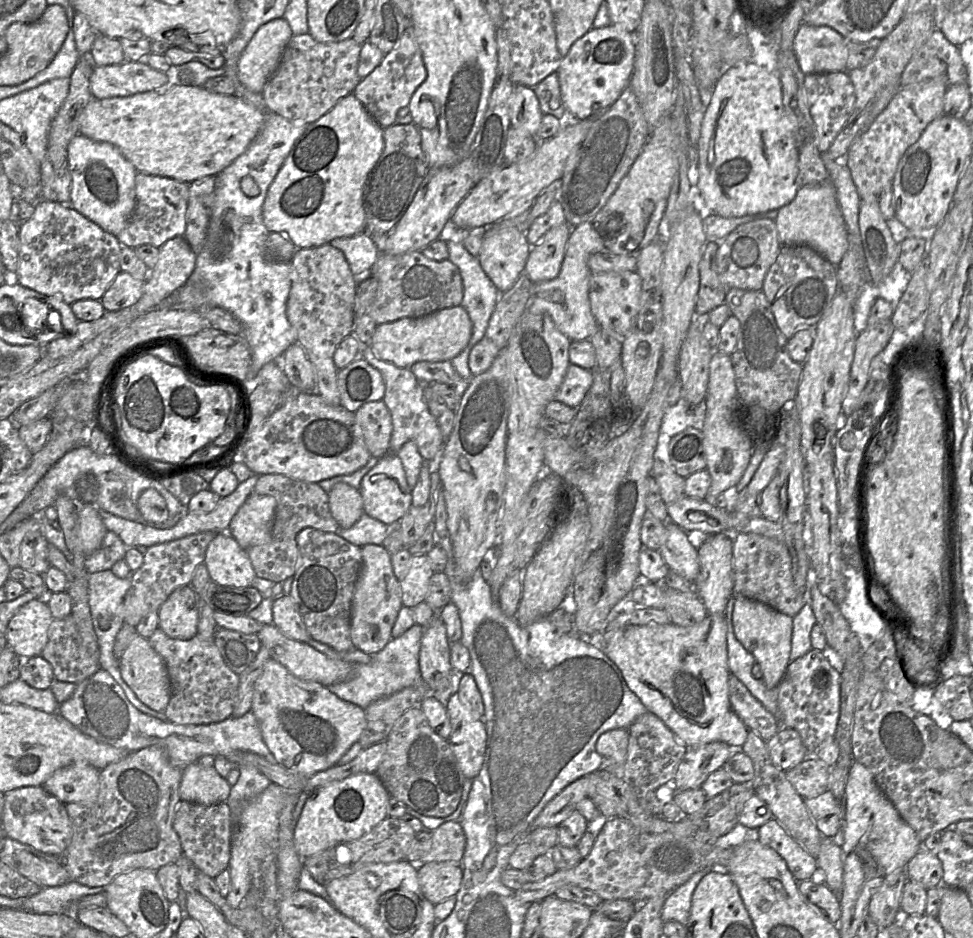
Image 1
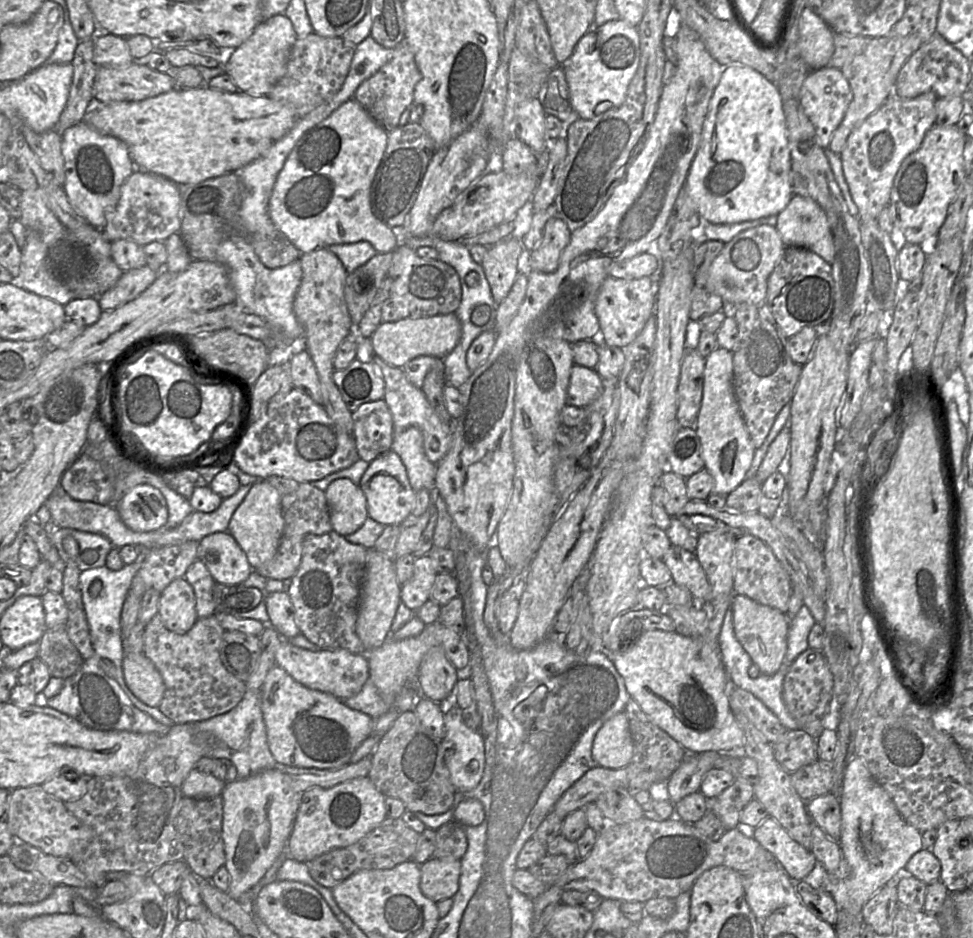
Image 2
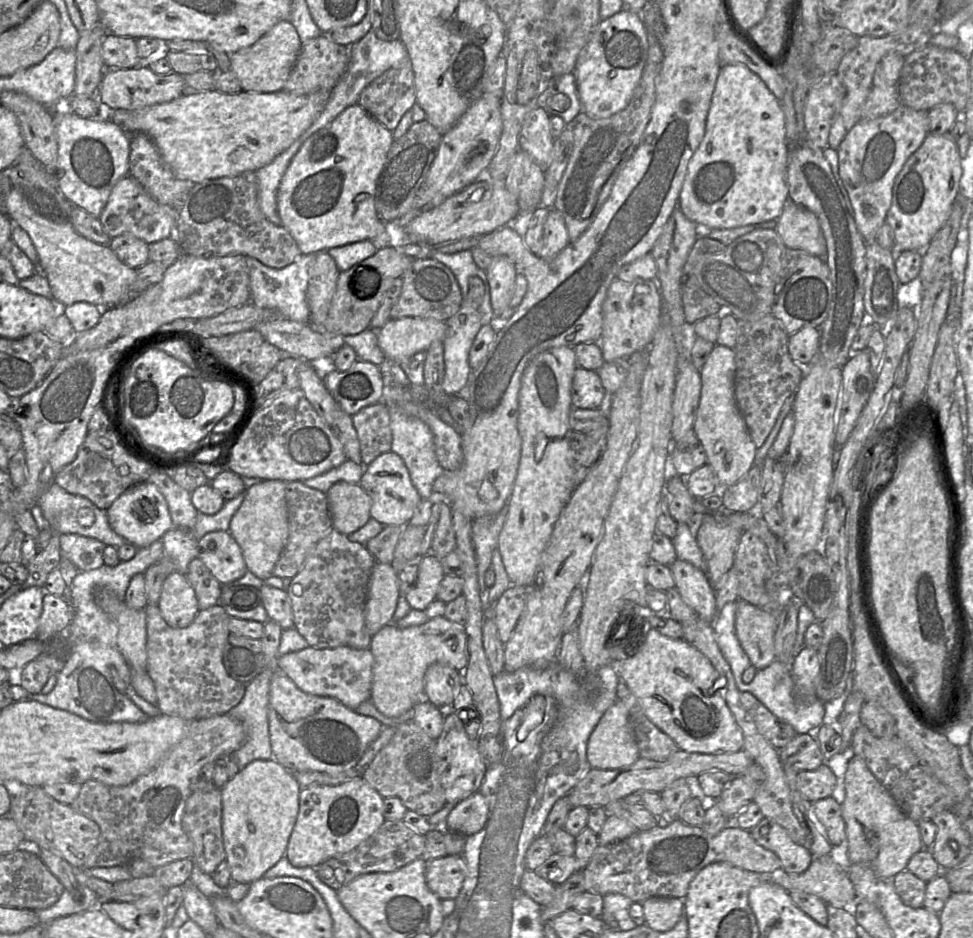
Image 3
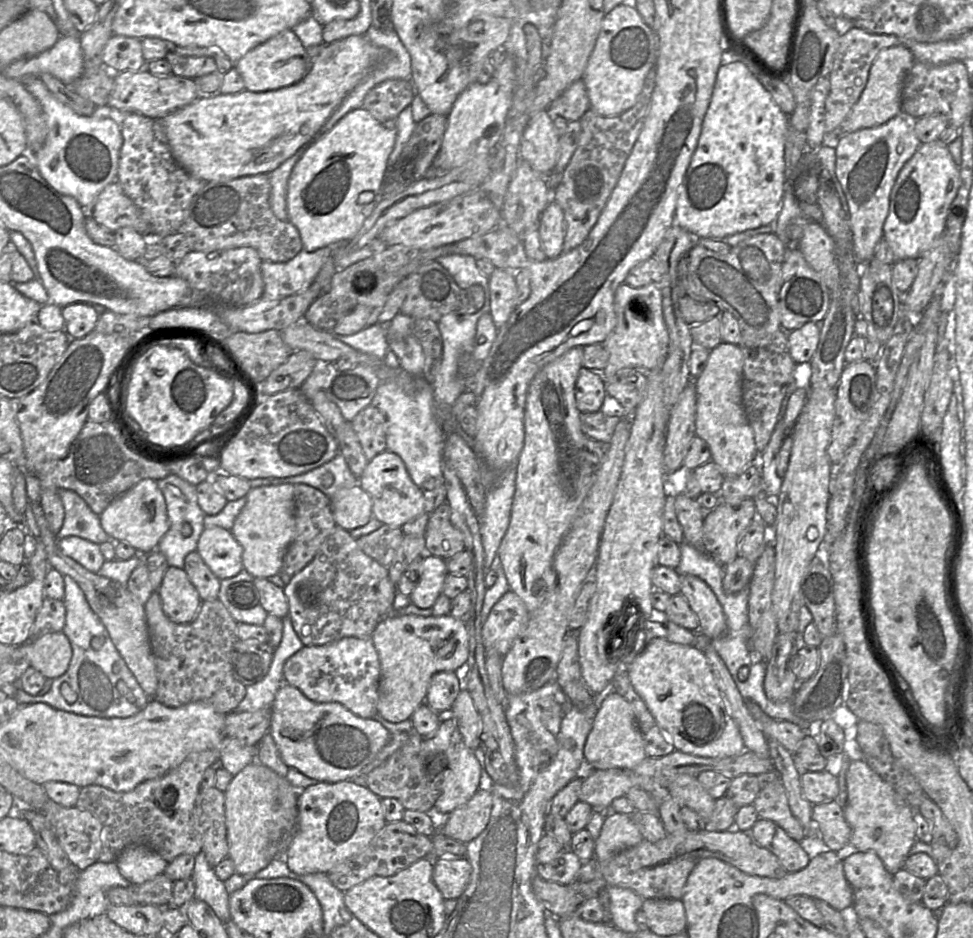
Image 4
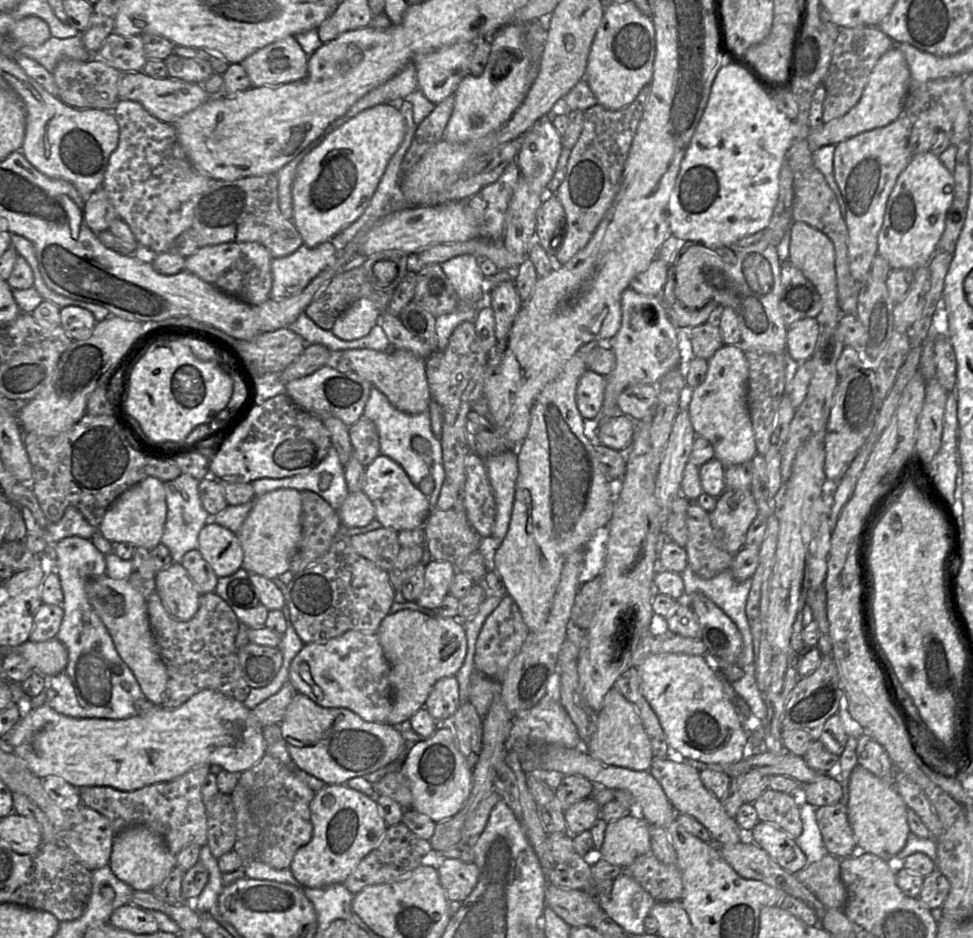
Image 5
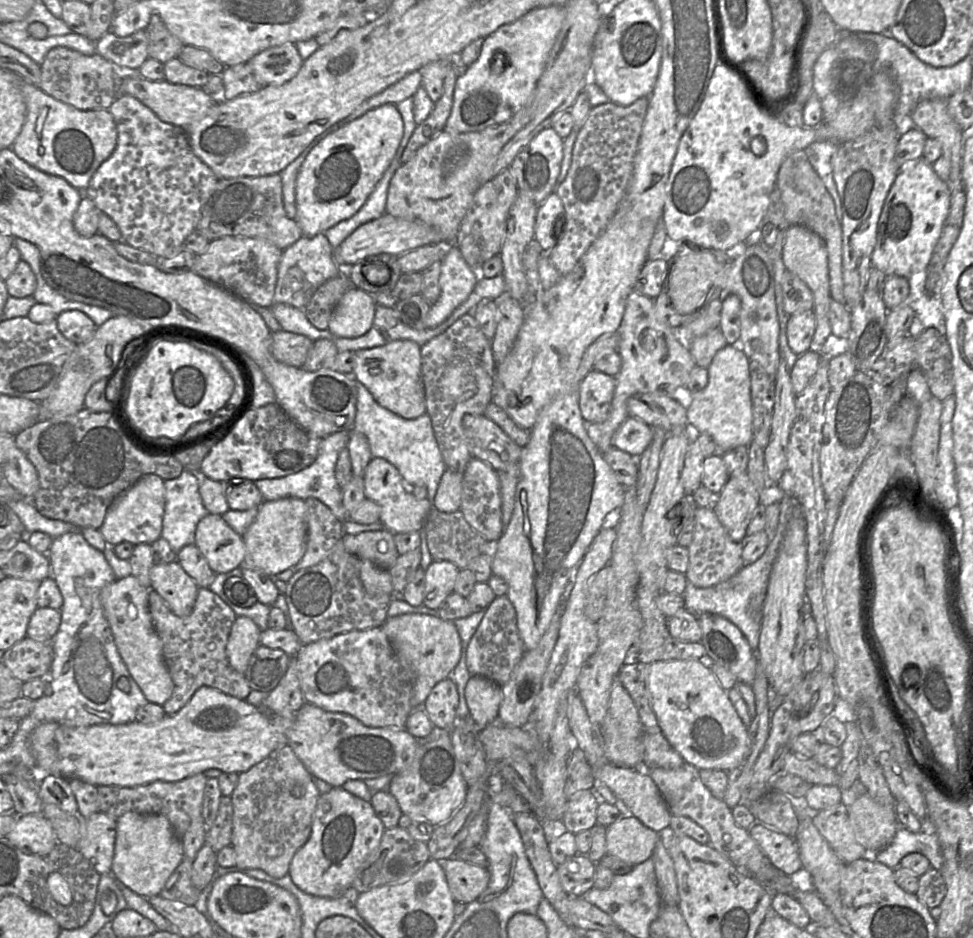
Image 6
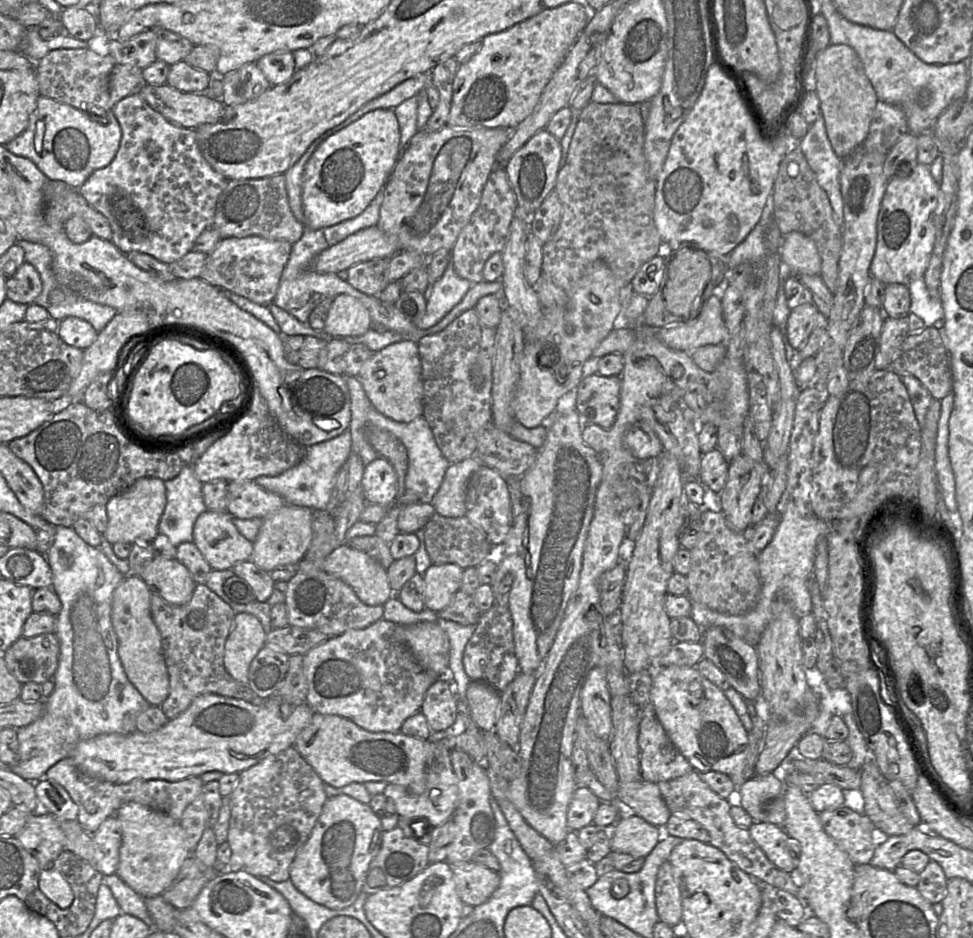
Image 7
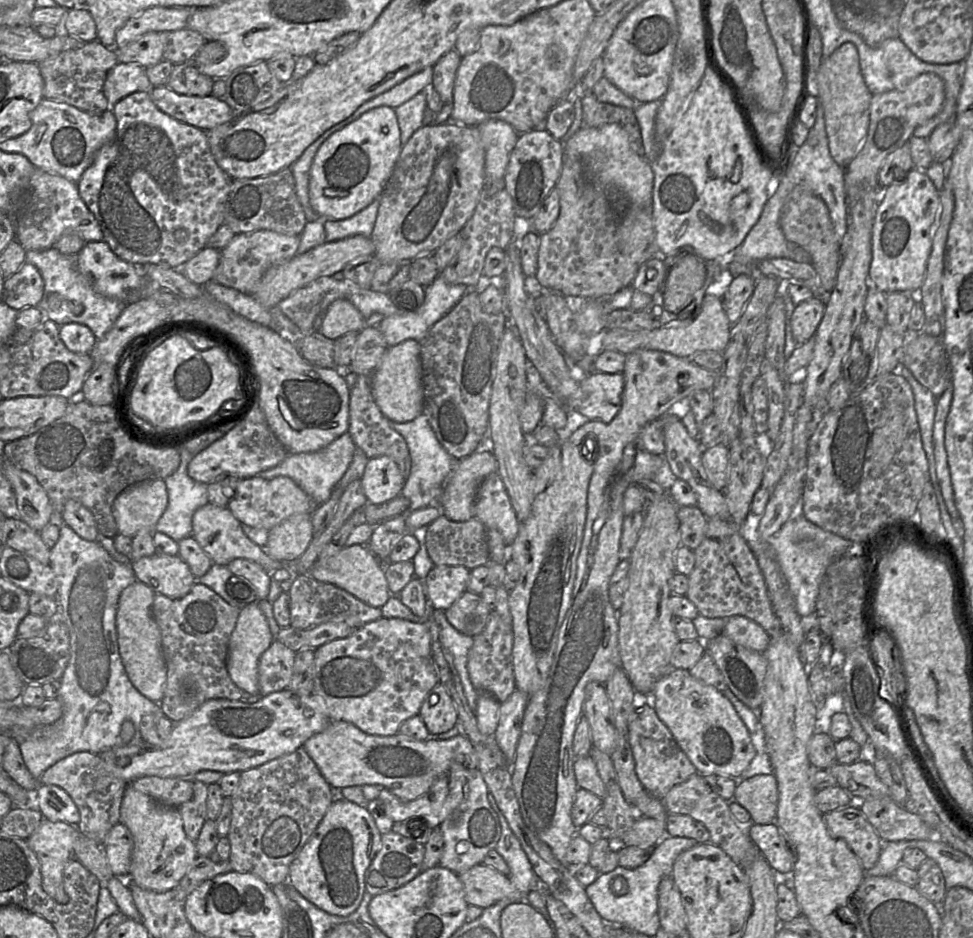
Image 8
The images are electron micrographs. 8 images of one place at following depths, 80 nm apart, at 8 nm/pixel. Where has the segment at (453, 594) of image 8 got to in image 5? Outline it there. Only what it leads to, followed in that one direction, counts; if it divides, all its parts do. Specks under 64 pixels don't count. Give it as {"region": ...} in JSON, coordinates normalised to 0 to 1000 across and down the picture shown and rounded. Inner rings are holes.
{"region":[[[444,596],[437,603],[436,627],[428,643],[436,648],[449,649],[461,633],[469,609],[469,604],[461,598]]]}

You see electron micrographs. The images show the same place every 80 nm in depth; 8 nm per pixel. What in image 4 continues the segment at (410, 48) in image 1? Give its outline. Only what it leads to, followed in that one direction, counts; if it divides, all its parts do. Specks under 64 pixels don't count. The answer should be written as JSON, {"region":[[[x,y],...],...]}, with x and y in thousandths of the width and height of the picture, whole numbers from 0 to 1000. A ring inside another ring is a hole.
{"region":[[[400,84],[377,98],[372,115],[391,131],[403,135],[412,118],[422,112],[427,101],[422,85]]]}

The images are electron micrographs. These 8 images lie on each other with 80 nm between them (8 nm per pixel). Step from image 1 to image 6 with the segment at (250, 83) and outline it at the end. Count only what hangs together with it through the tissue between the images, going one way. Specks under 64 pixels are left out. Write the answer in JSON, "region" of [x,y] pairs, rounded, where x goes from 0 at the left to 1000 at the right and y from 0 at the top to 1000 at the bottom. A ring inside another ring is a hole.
{"region":[[[295,45],[263,58],[254,68],[269,92],[288,92],[305,80],[311,66],[304,48]]]}

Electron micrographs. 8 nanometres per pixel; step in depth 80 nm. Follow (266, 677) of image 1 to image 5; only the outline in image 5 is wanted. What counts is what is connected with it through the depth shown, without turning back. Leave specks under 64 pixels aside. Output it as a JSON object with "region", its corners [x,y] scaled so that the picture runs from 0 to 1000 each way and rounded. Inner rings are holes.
{"region":[[[307,738],[301,743],[287,773],[302,814],[335,837],[356,836],[362,829],[374,828],[418,805],[418,791],[406,774],[398,770],[376,770],[356,755],[330,754]]]}

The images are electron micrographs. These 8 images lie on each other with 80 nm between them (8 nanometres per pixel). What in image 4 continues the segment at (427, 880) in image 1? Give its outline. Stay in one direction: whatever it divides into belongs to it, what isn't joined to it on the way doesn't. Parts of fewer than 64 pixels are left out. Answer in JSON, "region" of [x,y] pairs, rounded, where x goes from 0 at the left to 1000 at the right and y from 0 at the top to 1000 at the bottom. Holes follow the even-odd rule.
{"region":[[[452,914],[445,918],[444,938],[457,959],[470,959],[481,943],[484,930],[479,914]]]}

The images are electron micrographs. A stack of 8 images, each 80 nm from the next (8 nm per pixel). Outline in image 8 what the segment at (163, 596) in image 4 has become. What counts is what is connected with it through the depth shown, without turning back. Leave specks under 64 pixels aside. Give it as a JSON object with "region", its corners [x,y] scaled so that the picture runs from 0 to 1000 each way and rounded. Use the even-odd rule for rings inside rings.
{"region":[[[157,591],[135,598],[140,618],[152,625],[159,633],[176,639],[191,635],[201,622],[194,603],[184,593]]]}

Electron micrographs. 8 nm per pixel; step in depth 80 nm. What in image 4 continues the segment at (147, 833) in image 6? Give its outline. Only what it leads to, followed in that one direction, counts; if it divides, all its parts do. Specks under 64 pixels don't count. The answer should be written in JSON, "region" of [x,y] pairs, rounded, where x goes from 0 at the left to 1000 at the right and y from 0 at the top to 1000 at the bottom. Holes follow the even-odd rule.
{"region":[[[149,901],[128,904],[118,920],[123,932],[136,943],[144,943],[168,932],[173,922],[163,910]]]}

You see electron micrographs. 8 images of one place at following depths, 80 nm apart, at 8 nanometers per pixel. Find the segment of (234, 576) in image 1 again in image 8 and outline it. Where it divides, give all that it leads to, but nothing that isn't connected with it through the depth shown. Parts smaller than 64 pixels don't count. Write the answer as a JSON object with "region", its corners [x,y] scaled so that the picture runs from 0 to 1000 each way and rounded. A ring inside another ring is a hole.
{"region":[[[213,536],[202,543],[197,551],[197,572],[220,601],[233,603],[238,597],[250,595],[266,601],[273,610],[279,612],[293,600],[281,597],[271,584],[256,576],[249,564],[249,559],[233,541]]]}

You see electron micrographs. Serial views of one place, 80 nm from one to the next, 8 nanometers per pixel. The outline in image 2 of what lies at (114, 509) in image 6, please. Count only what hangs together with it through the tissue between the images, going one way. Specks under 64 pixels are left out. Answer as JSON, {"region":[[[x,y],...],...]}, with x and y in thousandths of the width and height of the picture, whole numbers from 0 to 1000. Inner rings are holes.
{"region":[[[153,516],[137,519],[117,539],[126,558],[140,567],[164,564],[173,554],[170,530]]]}

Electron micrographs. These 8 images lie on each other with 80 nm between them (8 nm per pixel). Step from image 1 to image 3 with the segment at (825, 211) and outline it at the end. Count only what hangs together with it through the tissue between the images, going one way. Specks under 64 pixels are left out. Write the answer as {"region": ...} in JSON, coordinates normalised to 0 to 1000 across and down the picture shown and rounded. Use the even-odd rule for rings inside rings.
{"region":[[[810,212],[797,245],[809,264],[823,265],[848,276],[848,252],[840,230],[829,222]]]}

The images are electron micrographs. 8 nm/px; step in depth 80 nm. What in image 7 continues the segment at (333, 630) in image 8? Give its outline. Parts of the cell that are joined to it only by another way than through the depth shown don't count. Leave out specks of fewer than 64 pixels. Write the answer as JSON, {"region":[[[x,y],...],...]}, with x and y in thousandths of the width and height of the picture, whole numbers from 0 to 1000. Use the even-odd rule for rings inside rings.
{"region":[[[298,665],[292,670],[280,671],[273,676],[273,688],[294,697],[313,698],[324,689],[339,679],[327,672],[310,671]]]}

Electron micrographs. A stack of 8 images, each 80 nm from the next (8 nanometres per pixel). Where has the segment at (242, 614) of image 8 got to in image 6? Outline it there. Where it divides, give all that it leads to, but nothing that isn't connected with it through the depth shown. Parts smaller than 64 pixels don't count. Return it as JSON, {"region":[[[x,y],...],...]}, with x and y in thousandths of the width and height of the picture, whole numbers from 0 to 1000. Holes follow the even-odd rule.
{"region":[[[244,657],[232,689],[232,698],[236,710],[251,719],[256,704],[267,688],[268,673],[256,658]]]}

